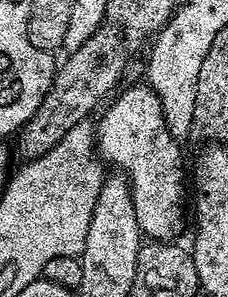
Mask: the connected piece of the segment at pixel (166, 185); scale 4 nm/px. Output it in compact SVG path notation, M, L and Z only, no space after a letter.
M142 85L125 90L113 105L106 109L101 121L96 124L97 151L108 164L111 162L126 173L131 184L131 196L140 232L151 241L171 241L183 227L183 159L175 148L176 140L166 129L159 129L156 133L155 148L147 155L147 107L154 113L159 113L162 109L160 100L149 86Z

